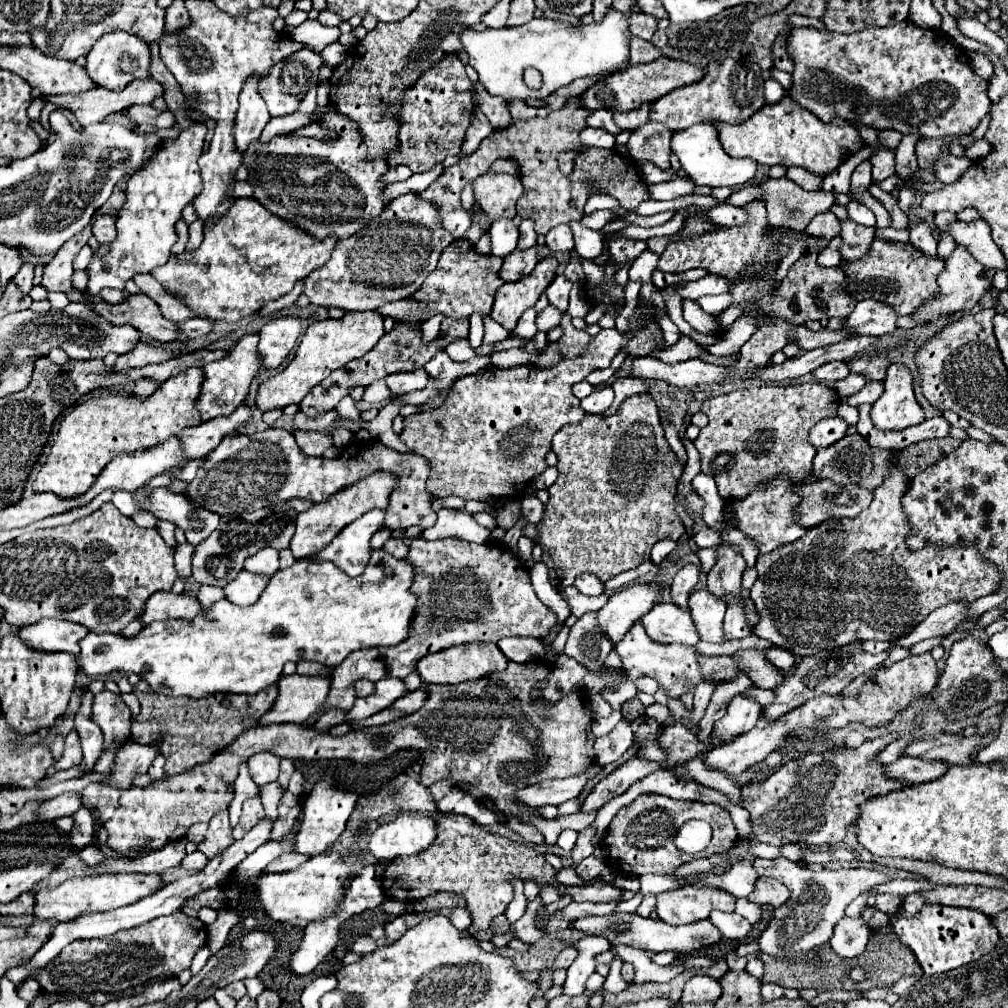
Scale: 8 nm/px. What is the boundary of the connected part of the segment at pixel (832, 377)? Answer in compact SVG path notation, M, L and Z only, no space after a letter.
M828 362L828 364L822 364L820 368L814 370L814 376L824 384L832 384L836 380L842 380L848 374L850 374L850 370L846 368L846 362Z

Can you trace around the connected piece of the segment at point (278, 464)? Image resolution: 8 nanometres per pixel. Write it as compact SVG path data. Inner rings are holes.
M268 428L252 436L238 434L222 440L222 444L206 456L206 462L198 468L196 478L184 490L184 496L218 516L252 512L256 508L272 506L278 500L306 498L310 502L326 502L342 488L370 476L372 472L392 472L398 478L390 494L386 508L384 528L404 530L408 526L420 526L422 530L436 524L436 512L430 506L430 494L426 494L426 480L430 476L428 462L418 454L400 454L390 450L378 440L372 440L372 448L364 444L350 446L350 456L328 460L324 456L304 456L288 430ZM284 478L294 478L292 484L284 484Z

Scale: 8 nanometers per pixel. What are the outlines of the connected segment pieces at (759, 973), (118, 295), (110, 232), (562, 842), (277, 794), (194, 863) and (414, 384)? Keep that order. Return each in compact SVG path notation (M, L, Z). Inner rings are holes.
M750 954L750 956L746 956L746 958L748 958L746 972L748 972L748 974L752 974L756 980L760 980L760 982L762 982L762 976L764 976L764 966L762 966L762 960L760 960L758 956L754 956L754 954Z
M104 288L98 294L98 298L102 302L106 302L106 304L120 304L120 302L124 302L124 294L120 290L114 290L114 288Z
M106 214L98 216L96 222L94 222L94 226L92 226L92 232L94 232L94 236L98 238L100 244L106 244L106 242L114 240L114 236L116 236L114 216L106 216Z
M564 830L564 832L560 834L560 838L558 838L558 846L560 846L562 850L570 852L570 850L574 848L574 844L576 844L576 832L572 832L572 830Z
M276 782L268 784L266 788L260 788L260 792L262 792L262 796L260 796L262 804L268 804L268 802L280 802L280 798L282 798L282 794L284 794L282 786L276 784Z
M192 852L188 854L184 860L182 860L182 868L184 870L190 870L190 872L202 872L204 866L208 864L208 858L202 854L202 852Z
M424 368L414 372L398 372L394 376L386 376L386 384L392 392L392 396L402 396L412 390L422 390L428 384L428 374Z

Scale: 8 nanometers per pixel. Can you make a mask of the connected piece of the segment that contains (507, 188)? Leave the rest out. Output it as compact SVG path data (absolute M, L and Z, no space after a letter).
M486 172L474 182L474 204L490 218L510 218L516 214L516 202L522 196L522 184L518 176Z

